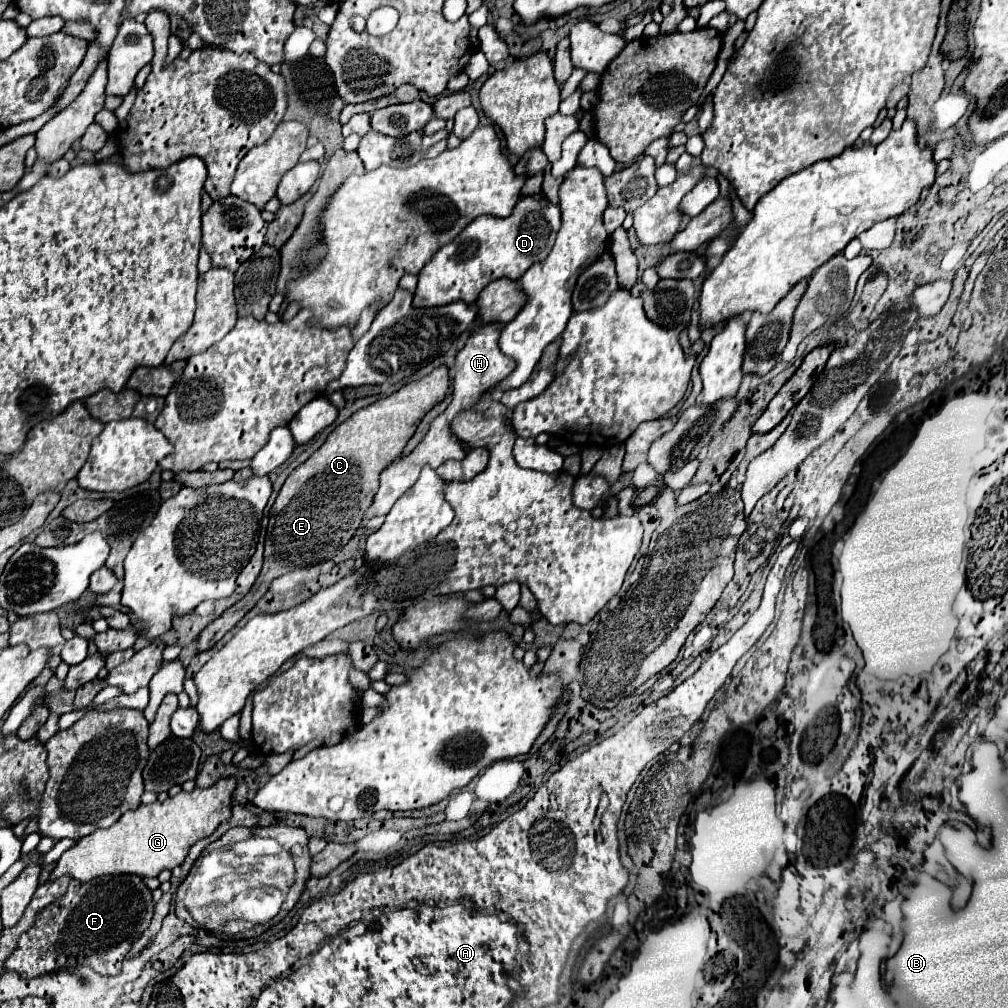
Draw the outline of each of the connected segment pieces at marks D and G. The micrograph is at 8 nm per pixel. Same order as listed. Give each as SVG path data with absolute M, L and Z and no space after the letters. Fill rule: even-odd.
M521 197L505 219L475 217L451 243L443 245L419 273L413 307L441 307L455 301L473 305L481 289L501 277L519 279L531 265L545 261L561 225L559 207L545 197Z
M219 779L213 787L193 789L191 793L179 793L163 803L141 805L135 811L127 811L107 829L95 829L93 833L79 839L71 849L67 849L57 861L49 875L55 881L63 875L87 883L103 875L139 875L157 877L163 869L173 869L181 865L189 853L189 847L209 837L219 823L231 817L231 793L235 789L235 779Z

